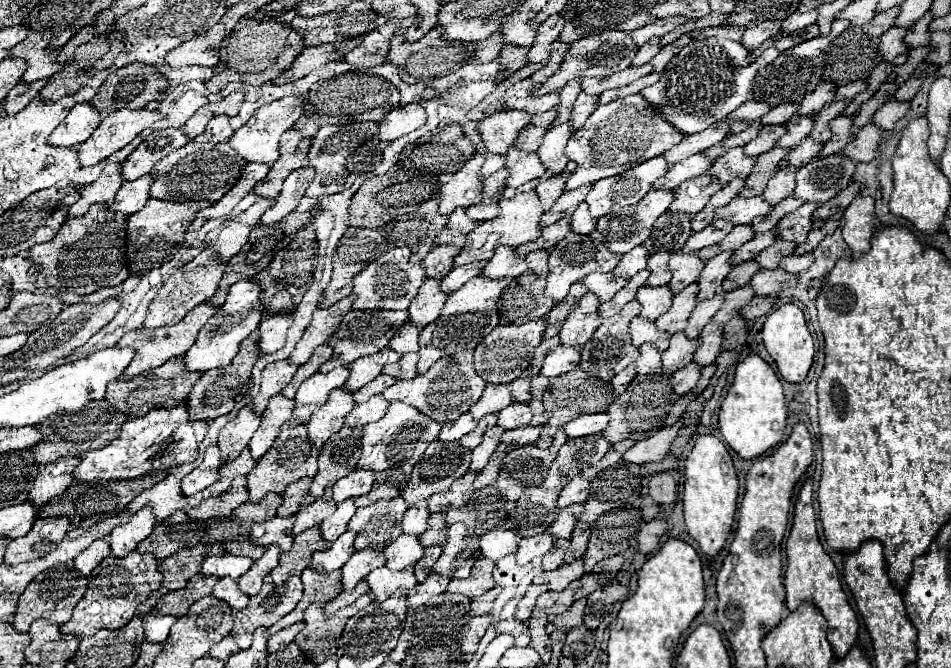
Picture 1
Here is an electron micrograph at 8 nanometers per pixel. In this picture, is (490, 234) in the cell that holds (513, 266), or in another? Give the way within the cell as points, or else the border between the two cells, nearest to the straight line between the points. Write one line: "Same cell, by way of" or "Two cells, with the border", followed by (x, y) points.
Two cells, with the border (485, 262), (488, 262), (494, 256), (496, 249), (500, 247), (500, 245), (516, 248)

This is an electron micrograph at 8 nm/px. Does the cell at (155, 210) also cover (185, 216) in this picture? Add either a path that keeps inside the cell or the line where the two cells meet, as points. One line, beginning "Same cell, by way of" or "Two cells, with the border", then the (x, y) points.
Same cell, by way of (168, 218)

